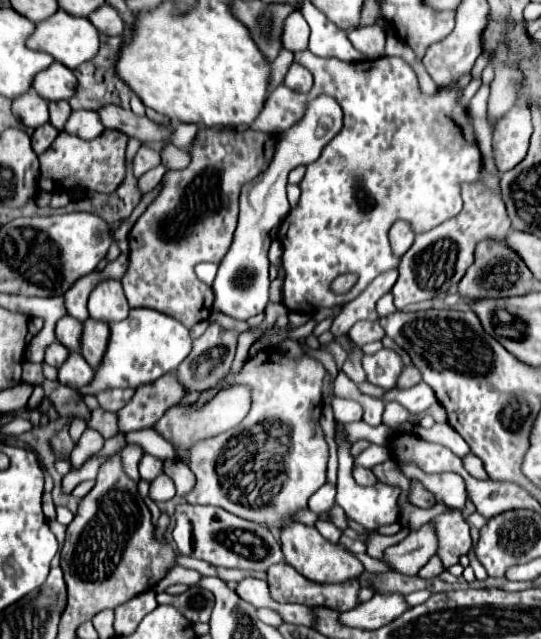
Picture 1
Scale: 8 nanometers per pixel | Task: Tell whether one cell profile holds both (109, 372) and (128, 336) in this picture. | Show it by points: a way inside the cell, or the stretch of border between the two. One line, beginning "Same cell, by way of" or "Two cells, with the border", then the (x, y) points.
Same cell, by way of (125, 356)

